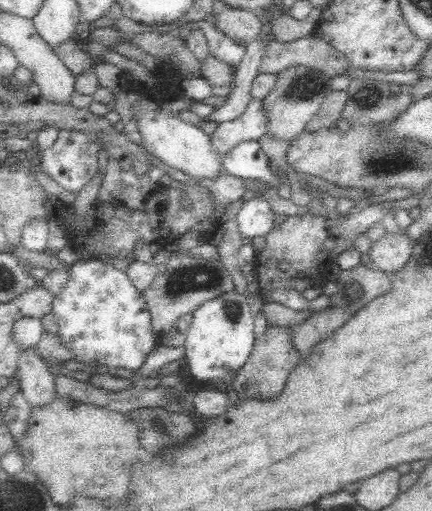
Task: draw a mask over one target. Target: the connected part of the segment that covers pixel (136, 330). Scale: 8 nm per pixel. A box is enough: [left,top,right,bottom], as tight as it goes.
[52,260,163,370]

